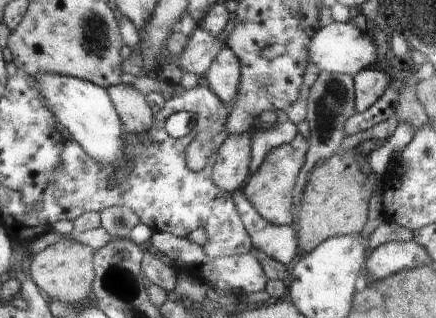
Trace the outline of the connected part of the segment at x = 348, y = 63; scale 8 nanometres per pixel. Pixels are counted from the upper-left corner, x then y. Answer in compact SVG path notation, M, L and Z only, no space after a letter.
M335 20L319 29L310 45L310 61L320 71L328 71L336 74L349 74L354 76L362 69L375 65L377 50L374 48L374 40L371 30L364 32L351 22L336 22Z

